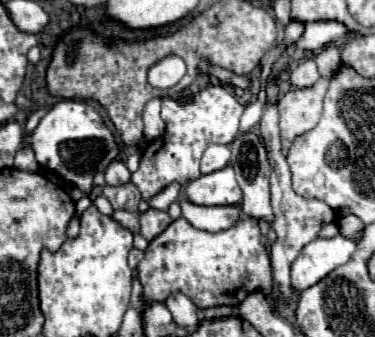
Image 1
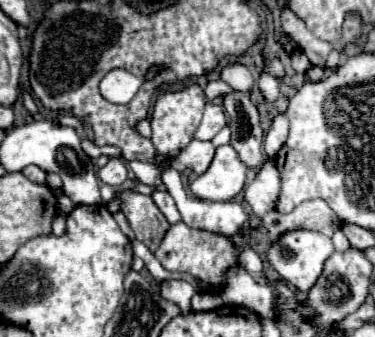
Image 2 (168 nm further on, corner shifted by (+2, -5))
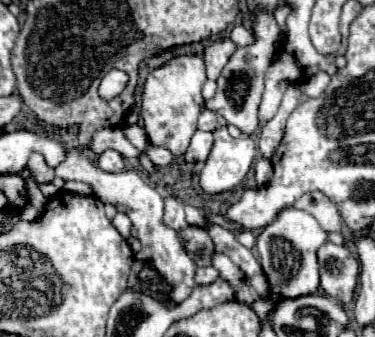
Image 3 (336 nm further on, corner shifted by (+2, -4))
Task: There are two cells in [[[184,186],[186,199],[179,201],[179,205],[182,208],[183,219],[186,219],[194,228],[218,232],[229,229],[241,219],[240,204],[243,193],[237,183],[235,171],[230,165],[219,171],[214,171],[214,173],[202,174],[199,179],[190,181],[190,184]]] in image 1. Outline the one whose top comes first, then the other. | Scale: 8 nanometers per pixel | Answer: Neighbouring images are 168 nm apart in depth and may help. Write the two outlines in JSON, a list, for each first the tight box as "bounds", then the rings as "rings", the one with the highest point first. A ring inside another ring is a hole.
[{"bounds":[184,165,243,206],"rings":[[[230,165],[214,173],[202,174],[199,179],[190,181],[190,184],[184,186],[186,199],[194,205],[240,206],[243,199],[235,171]]]},{"bounds":[179,199,241,232],"rings":[[[187,199],[179,201],[183,219],[196,229],[218,232],[229,229],[241,219],[241,208],[237,205],[206,207],[194,205]]]}]

